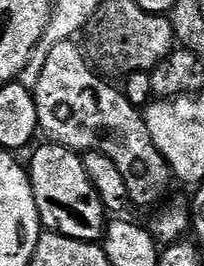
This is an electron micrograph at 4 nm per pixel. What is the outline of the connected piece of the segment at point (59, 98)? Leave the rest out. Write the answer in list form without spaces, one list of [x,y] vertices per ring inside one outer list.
[[[74,41],[57,44],[41,68],[41,80],[37,80],[33,91],[40,131],[47,133],[52,143],[76,152],[92,150],[109,156],[121,176],[125,176],[129,196],[136,207],[162,203],[168,197],[173,175],[165,156],[157,152],[153,136],[149,136],[140,107],[135,107],[117,87],[98,78],[88,55],[75,45]]]

